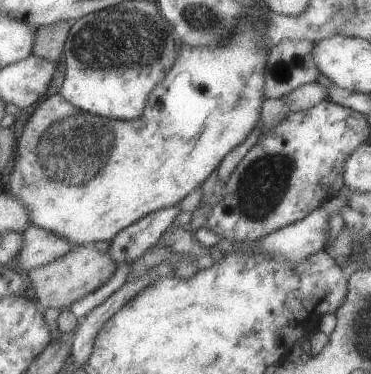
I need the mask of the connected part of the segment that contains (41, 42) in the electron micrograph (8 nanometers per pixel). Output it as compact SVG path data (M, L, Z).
M60 21L48 26L41 26L38 29L33 54L54 62L59 61L65 53L65 43L69 39L69 29L71 29L69 23L71 22Z

